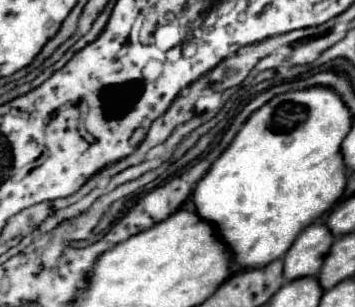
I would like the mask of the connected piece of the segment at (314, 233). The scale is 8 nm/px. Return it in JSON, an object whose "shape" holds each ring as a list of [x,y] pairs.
{"shape":[[[323,224],[307,226],[283,258],[283,276],[287,280],[315,278],[321,270],[327,250],[333,244],[333,234]]]}

